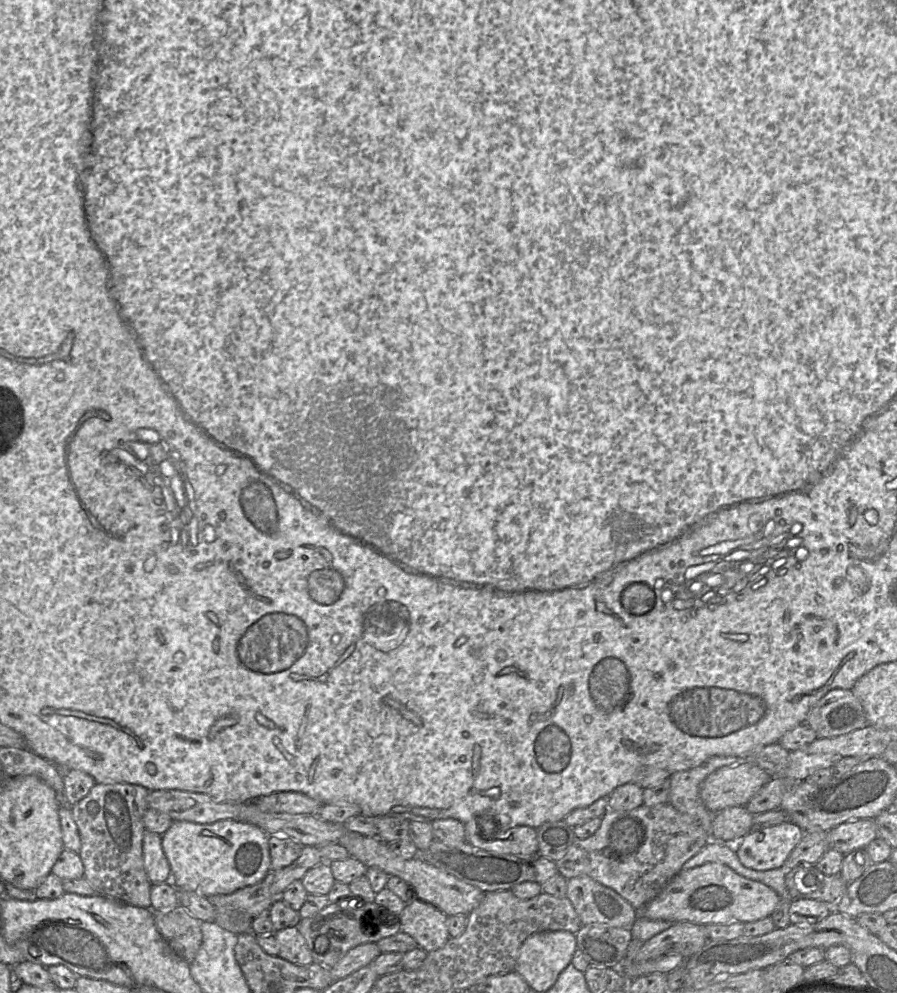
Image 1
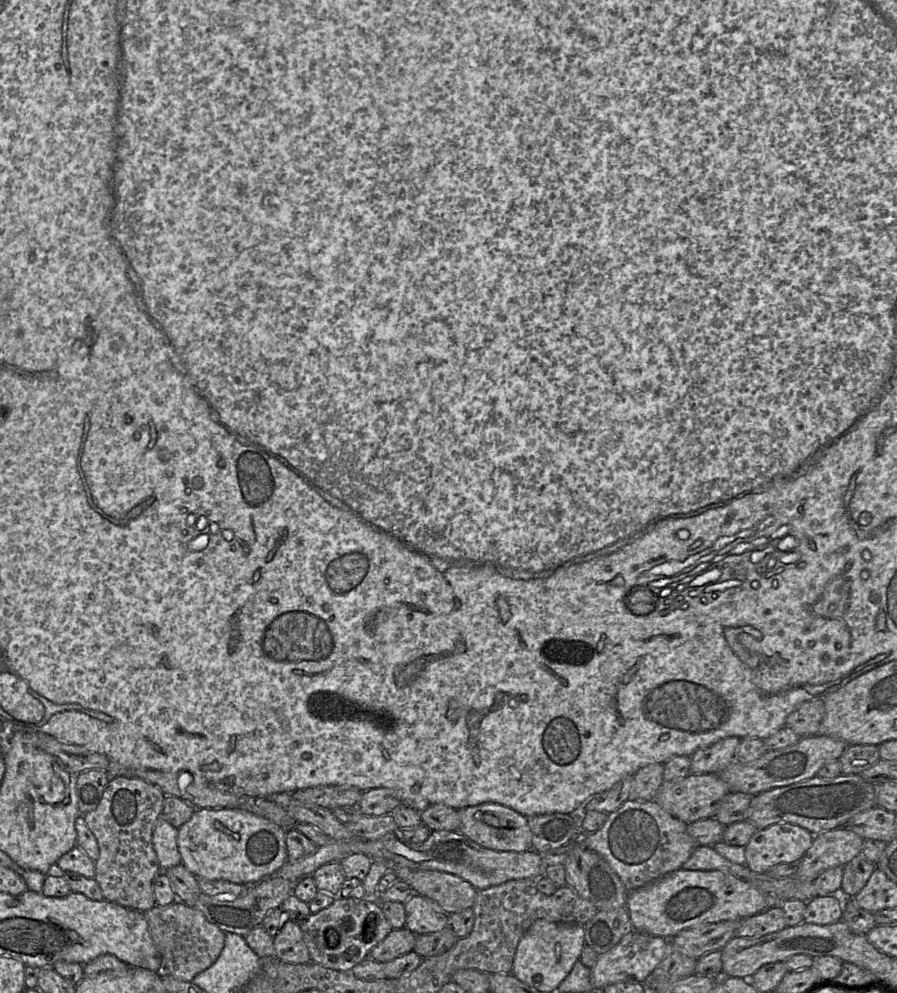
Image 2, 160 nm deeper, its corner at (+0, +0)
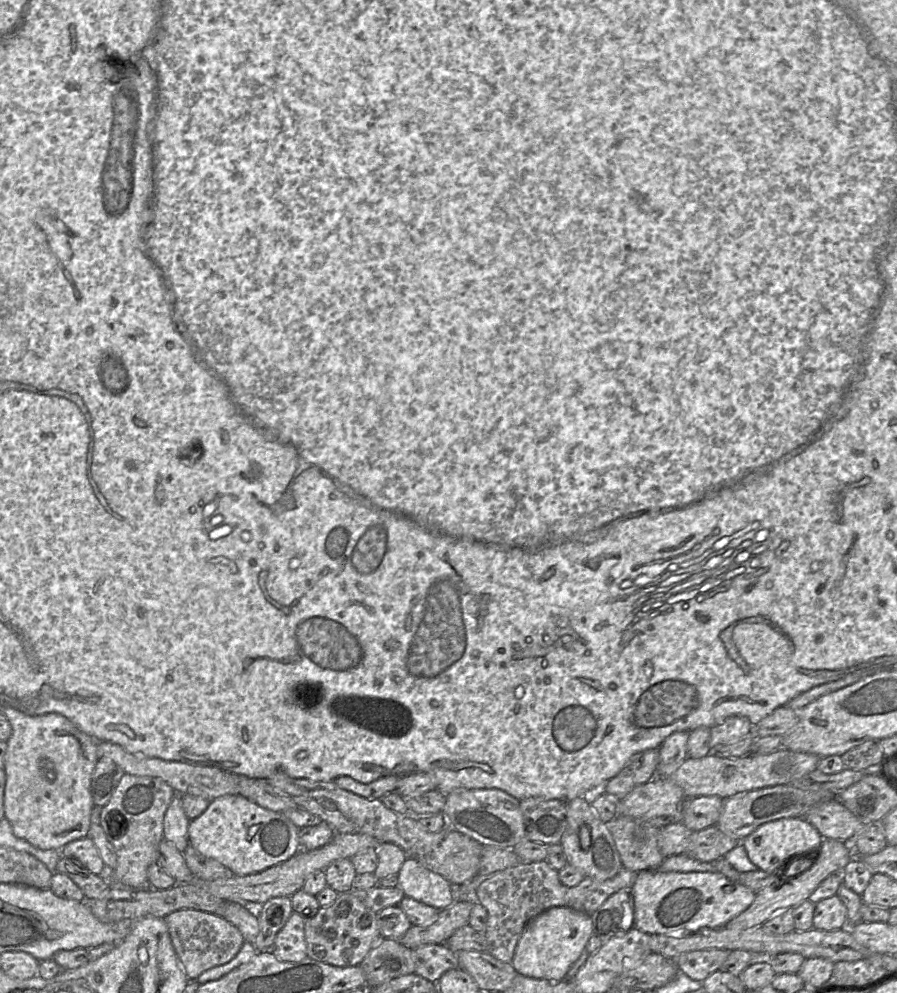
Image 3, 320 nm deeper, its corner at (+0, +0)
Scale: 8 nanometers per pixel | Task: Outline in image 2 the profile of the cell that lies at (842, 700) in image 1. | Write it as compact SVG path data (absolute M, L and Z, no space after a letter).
M813 698L800 704L785 721L785 727L800 737L817 735L824 716L822 698Z

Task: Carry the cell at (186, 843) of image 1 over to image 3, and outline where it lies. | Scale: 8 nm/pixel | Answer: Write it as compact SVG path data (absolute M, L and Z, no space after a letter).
M241 795L216 798L188 825L189 844L237 876L259 873L297 854L300 851L298 832L299 828L283 812L264 809Z

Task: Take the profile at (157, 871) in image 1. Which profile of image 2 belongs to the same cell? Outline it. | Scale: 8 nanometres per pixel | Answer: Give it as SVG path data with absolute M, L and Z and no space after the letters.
M160 815L154 824L152 844L161 871L181 864L181 855L177 847L177 835L178 829Z

